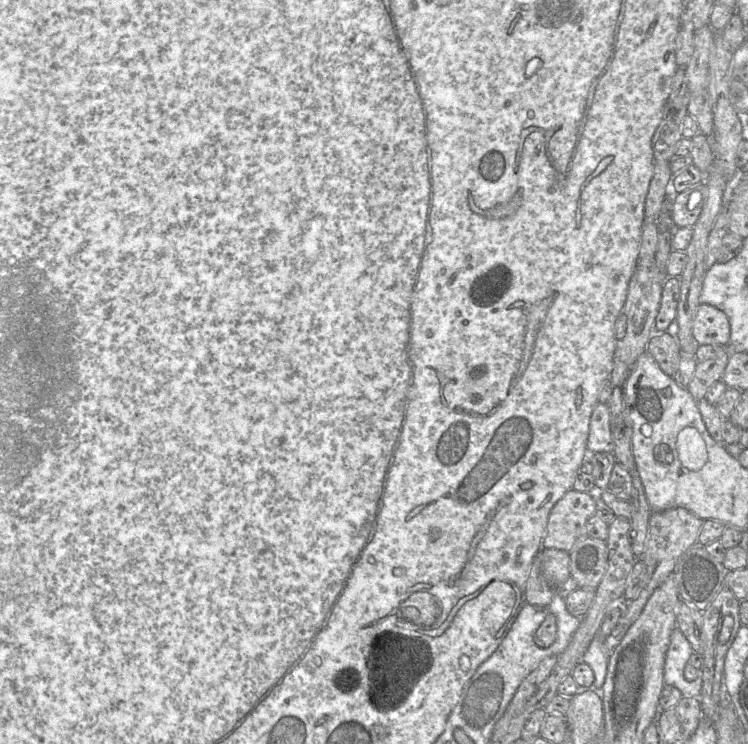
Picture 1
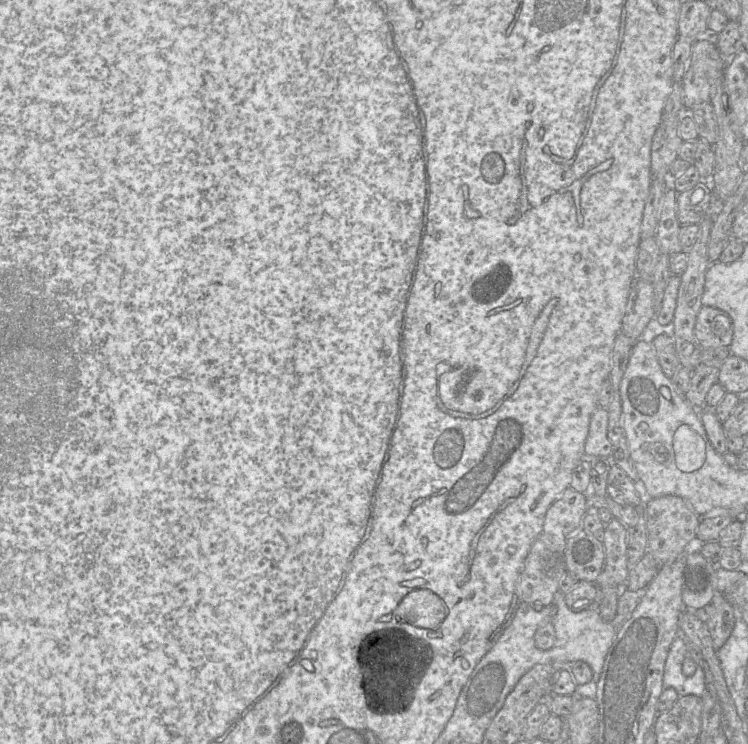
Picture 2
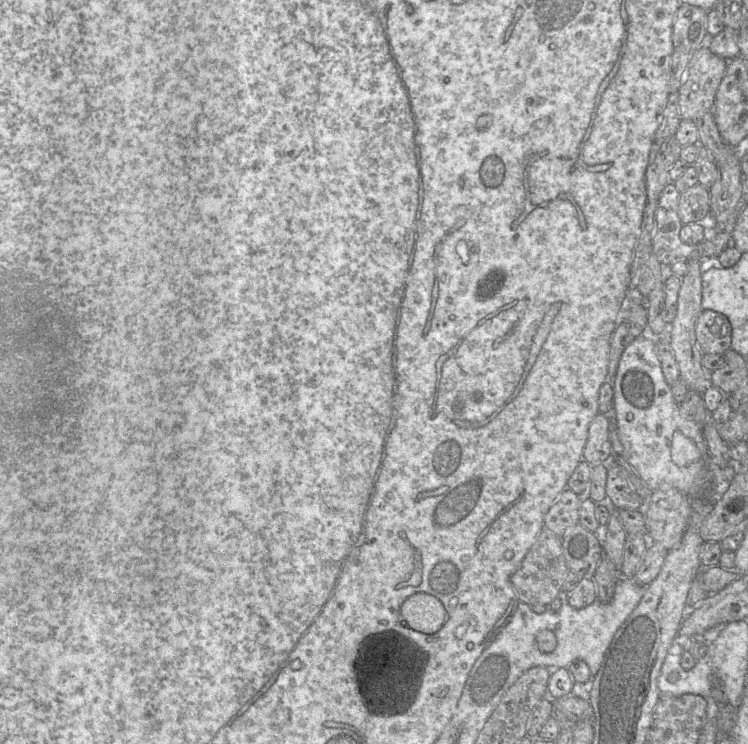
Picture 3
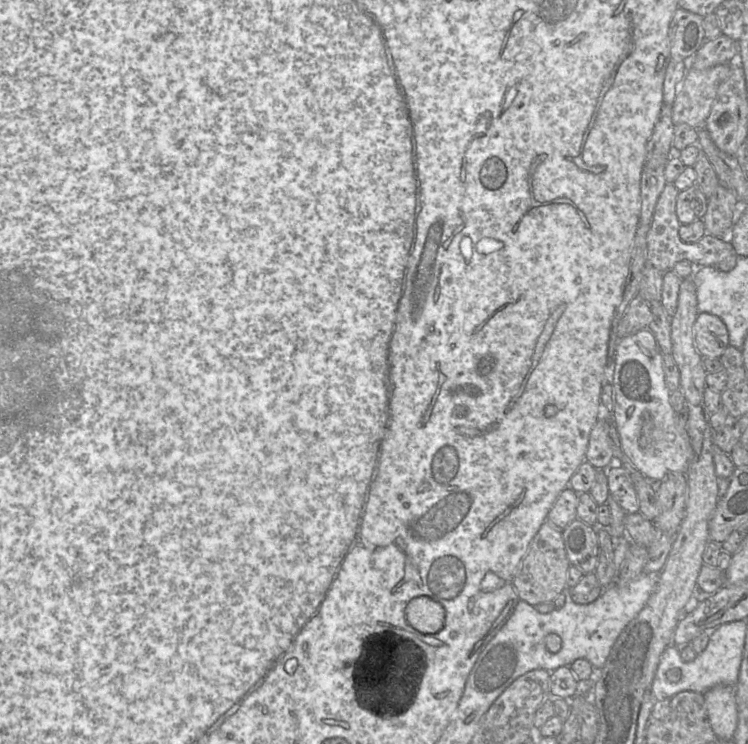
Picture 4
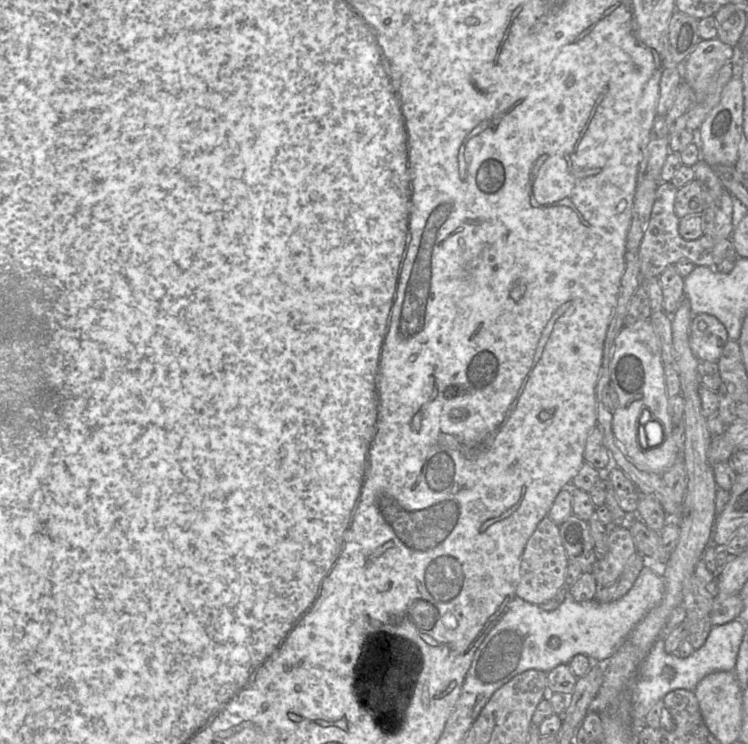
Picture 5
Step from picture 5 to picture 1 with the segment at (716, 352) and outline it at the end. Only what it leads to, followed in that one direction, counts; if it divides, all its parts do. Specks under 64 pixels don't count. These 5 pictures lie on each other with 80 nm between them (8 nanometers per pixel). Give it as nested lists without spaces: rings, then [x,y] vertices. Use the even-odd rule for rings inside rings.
[[[712,305],[698,306],[692,333],[699,345],[727,346],[730,343],[729,320],[723,311]]]

